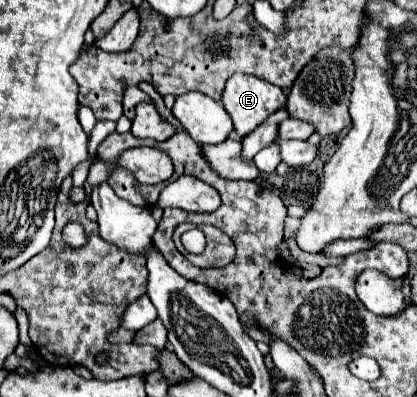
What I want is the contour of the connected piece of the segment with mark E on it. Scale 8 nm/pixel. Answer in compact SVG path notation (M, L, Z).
M233 74L227 84L225 84L225 90L223 90L223 96L221 96L221 102L225 106L225 110L229 112L233 124L235 124L235 132L237 136L245 136L247 132L255 130L261 122L265 122L271 112L275 110L281 110L285 106L285 94L279 86L271 84L271 82L263 82L261 78L257 76L249 76L249 74Z

